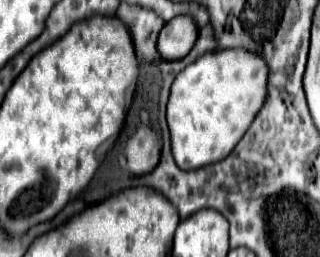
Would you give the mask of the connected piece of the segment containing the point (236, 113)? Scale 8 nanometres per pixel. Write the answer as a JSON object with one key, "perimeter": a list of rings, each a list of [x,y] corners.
{"perimeter":[[[246,49],[210,51],[182,69],[166,105],[172,155],[180,169],[190,171],[222,161],[242,139],[266,97],[268,67],[262,57]]]}

